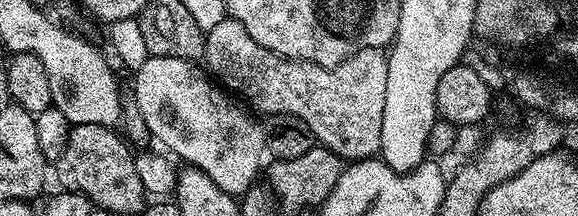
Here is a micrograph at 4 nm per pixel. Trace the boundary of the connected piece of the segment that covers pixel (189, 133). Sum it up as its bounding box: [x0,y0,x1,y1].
[134,56,266,197]

